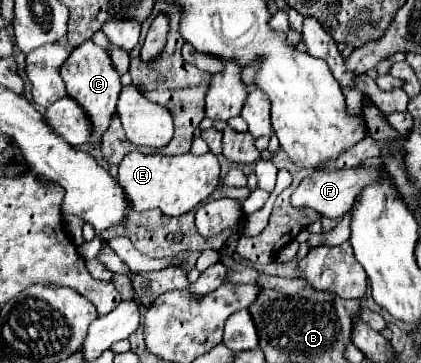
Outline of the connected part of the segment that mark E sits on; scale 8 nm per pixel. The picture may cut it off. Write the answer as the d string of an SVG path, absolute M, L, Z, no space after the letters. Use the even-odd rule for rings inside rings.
M131 151L119 163L117 183L123 187L125 197L129 201L129 209L143 213L149 209L161 209L165 215L179 217L191 209L195 209L201 201L205 201L219 183L219 163L213 153L205 155L143 155L139 151Z

